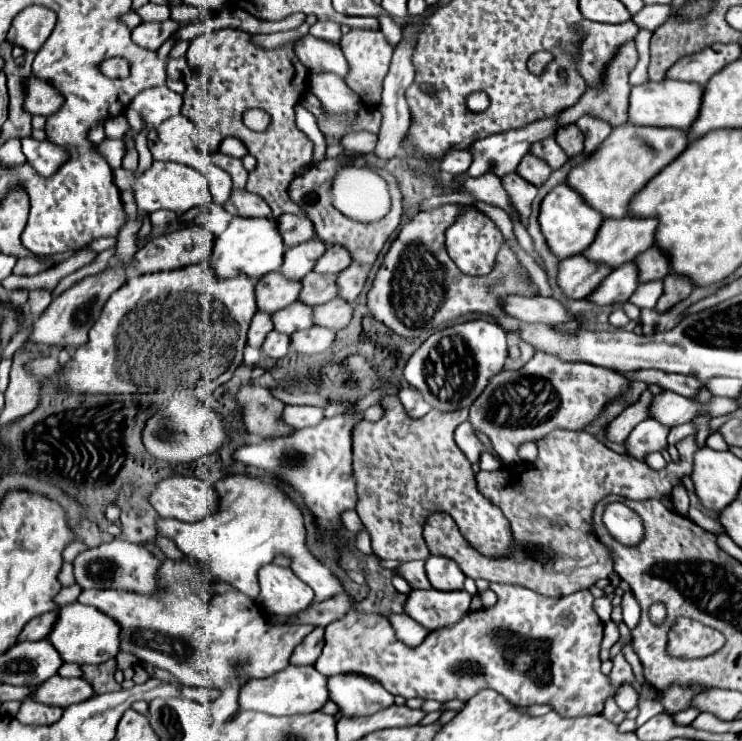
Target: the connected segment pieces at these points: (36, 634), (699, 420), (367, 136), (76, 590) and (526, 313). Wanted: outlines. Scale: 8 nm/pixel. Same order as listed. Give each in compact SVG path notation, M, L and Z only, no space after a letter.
M45 613L45 615L39 615L35 617L33 621L29 621L29 625L25 625L25 629L19 633L19 639L17 641L39 641L39 639L45 639L55 623L55 613Z
M701 413L701 415L697 415L697 417L693 419L693 425L695 425L697 429L697 444L700 447L705 446L705 441L711 433L711 431L709 431L709 421L711 421L711 417L707 417L705 413Z
M349 133L341 145L347 153L353 153L353 155L365 155L365 153L371 153L375 149L375 143L377 143L377 135L371 135L371 133Z
M75 583L71 586L63 587L53 600L57 603L58 607L63 607L63 605L76 602L81 592L82 588Z
M507 295L505 299L499 299L499 305L505 313L523 323L563 323L575 319L563 309L561 303L549 297Z

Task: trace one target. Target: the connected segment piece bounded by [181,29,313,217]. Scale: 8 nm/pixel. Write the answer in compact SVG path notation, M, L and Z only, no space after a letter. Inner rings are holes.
M219 29L213 33L215 37L213 43L219 49L219 57L215 59L211 71L207 73L207 85L201 83L201 87L195 87L193 91L187 89L185 99L207 99L207 101L185 101L183 105L183 115L189 117L195 127L197 127L197 141L199 141L199 149L205 153L213 153L217 151L219 143L225 137L239 137L247 151L257 159L257 167L249 173L249 181L247 181L247 191L253 195L259 195L261 199L267 201L267 205L273 211L273 217L279 217L283 213L303 213L299 205L295 205L289 195L287 195L287 185L291 183L291 179L295 177L295 173L307 165L311 161L313 155L313 141L297 129L295 125L295 111L293 105L301 99L301 93L305 91L305 67L301 65L301 61L297 59L297 55L293 53L293 47L289 41L283 49L259 49L253 45L251 35L245 31L237 31L237 29ZM249 107L259 107L263 111L267 111L271 115L271 125L265 133L255 133L251 129L247 129L241 121L241 115L245 109Z

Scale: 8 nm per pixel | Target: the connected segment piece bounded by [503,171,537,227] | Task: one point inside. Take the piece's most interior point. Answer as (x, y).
(521, 192)

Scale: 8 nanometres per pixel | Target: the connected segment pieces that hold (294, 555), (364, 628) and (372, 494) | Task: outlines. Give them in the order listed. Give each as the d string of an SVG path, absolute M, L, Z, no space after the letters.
M243 473L225 475L215 483L215 489L219 493L217 513L197 523L161 519L157 521L159 535L173 539L181 553L203 561L215 581L225 581L252 599L257 599L259 595L259 567L271 563L277 553L287 553L291 557L295 575L315 591L313 603L321 603L343 591L343 583L337 579L337 575L315 559L305 547L303 513L299 505L281 489L261 479L251 479Z
M491 583L497 595L497 603L489 609L467 613L457 625L431 631L419 647L407 647L395 637L395 631L387 617L359 613L351 609L343 619L325 627L325 647L315 661L315 669L325 677L339 673L359 673L377 679L389 693L409 697L423 697L435 701L463 699L467 701L481 689L495 689L517 707L529 707L535 703L551 705L561 717L597 715L603 711L603 703L609 695L615 695L617 687L601 673L599 645L603 639L603 623L593 611L593 595L589 591L577 591L567 597L545 597L531 589L517 585Z
M383 397L383 407L387 407L385 415L377 423L361 421L353 431L353 477L357 481L357 507L365 529L371 535L373 553L379 559L397 559L397 561L413 561L427 559L429 549L423 541L423 525L431 513L445 511L453 515L459 525L459 531L469 541L469 545L485 557L505 557L511 553L513 533L511 525L501 513L499 507L489 503L475 487L475 473L471 469L469 459L457 447L453 433L461 421L469 417L469 409L457 409L443 413L439 409L431 409L425 417L413 419L403 409L397 397Z

